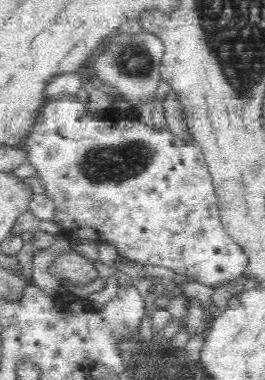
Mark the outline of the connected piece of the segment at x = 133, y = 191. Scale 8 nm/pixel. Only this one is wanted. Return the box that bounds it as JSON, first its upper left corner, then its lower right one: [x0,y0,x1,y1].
[19,94,246,289]

